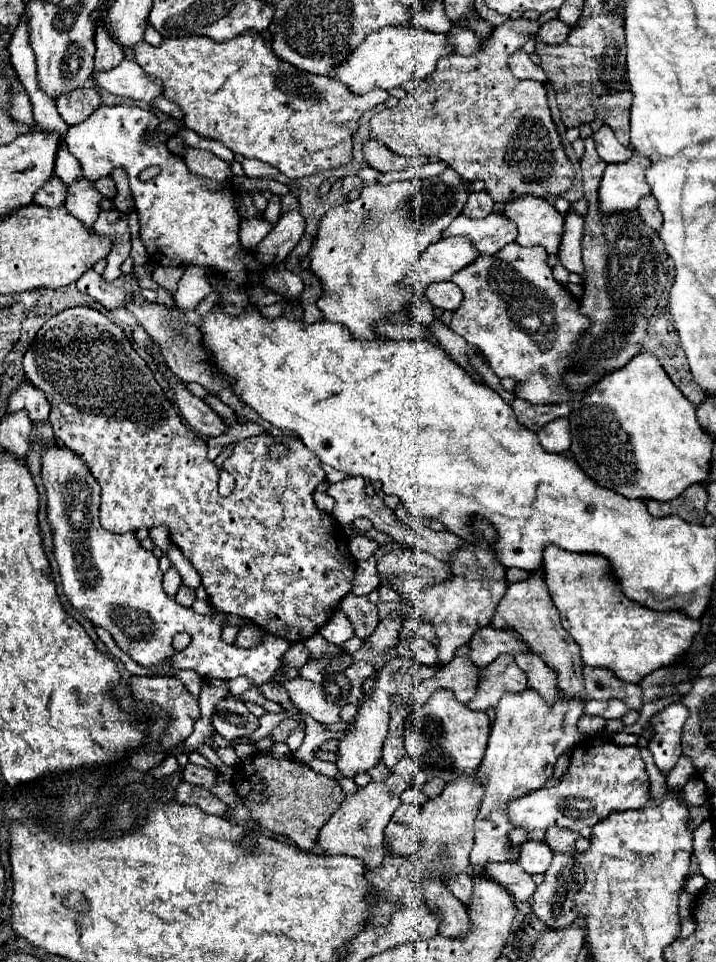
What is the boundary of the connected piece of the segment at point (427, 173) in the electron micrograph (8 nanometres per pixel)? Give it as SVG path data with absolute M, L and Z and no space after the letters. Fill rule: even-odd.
M440 161L440 163L426 163L426 165L420 165L420 167L408 167L408 169L398 172L382 173L376 181L378 183L392 183L392 181L408 179L428 179L428 177L440 175L444 169L446 169L444 161Z

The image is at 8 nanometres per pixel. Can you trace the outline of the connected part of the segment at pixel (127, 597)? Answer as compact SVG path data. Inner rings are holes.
M46 445L42 449L42 481L48 493L48 525L52 529L52 541L54 541L54 557L58 563L64 595L72 603L72 607L86 617L92 625L100 625L106 629L116 645L128 653L138 665L158 665L162 661L170 661L174 667L180 669L192 669L200 673L204 679L236 679L240 675L248 677L254 681L254 685L264 685L268 683L274 673L282 667L282 655L290 647L290 643L282 637L272 635L262 631L261 642L254 647L238 647L222 641L220 633L224 629L224 617L226 613L214 609L212 615L198 615L194 609L184 607L176 603L174 597L170 597L164 587L162 587L162 571L158 567L158 557L144 549L136 537L136 533L124 533L124 535L114 535L108 533L106 529L100 527L98 521L98 511L100 511L100 485L90 473L86 461L76 455L72 449L64 445ZM176 633L188 633L190 635L190 645L182 651L172 649L172 637Z

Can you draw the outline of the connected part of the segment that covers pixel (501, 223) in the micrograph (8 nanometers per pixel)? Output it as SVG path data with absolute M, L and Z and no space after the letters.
M490 213L486 219L478 221L460 215L448 229L444 229L442 237L468 237L480 253L494 255L516 239L516 227L500 213Z

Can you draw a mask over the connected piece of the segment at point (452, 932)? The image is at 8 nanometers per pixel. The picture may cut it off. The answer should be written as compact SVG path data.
M430 881L430 885L424 885L424 895L428 897L430 905L436 905L442 915L440 915L440 935L446 939L466 939L470 933L470 919L466 913L466 907L460 905L460 901L456 901L456 897L452 897L452 893L448 889L440 889L440 885L436 885L436 881Z

